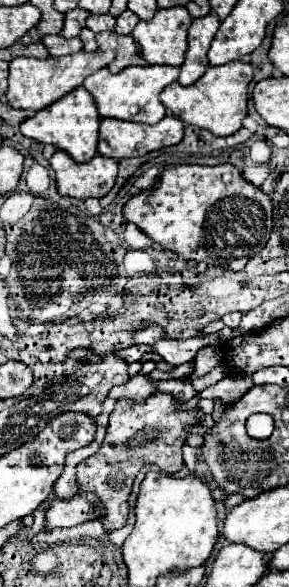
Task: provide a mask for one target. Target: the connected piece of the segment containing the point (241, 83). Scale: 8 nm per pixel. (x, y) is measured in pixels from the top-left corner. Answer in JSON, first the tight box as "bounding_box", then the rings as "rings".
{"bounding_box":[160,61,254,137],"rings":[[[230,61],[222,67],[210,67],[202,79],[198,79],[190,87],[178,85],[178,81],[170,83],[160,99],[170,115],[178,117],[186,125],[196,125],[212,131],[214,135],[226,137],[236,133],[242,127],[244,117],[248,115],[248,85],[254,77],[254,69],[246,61]]]}

